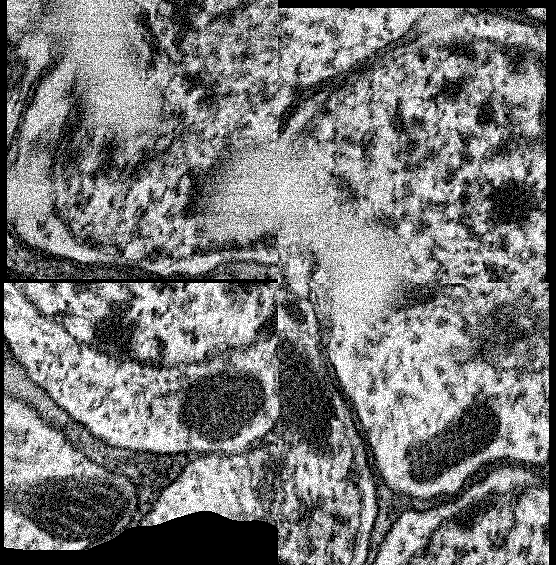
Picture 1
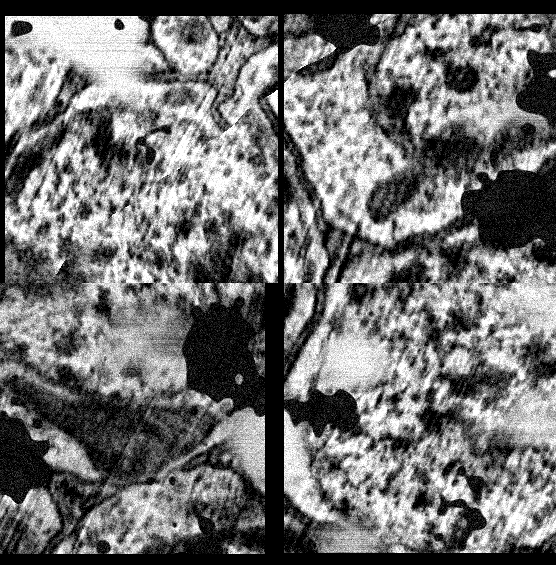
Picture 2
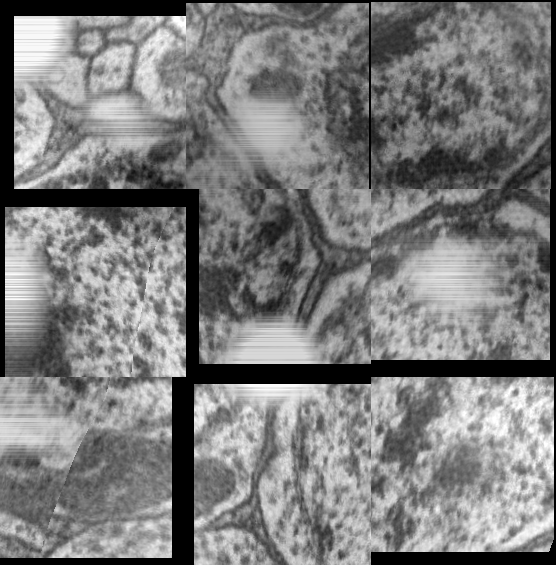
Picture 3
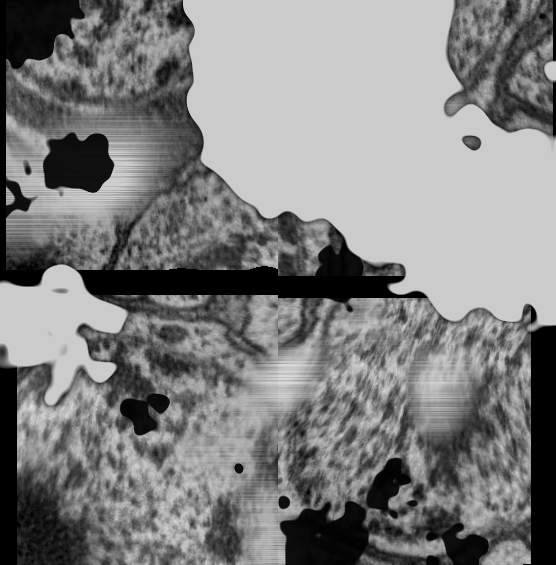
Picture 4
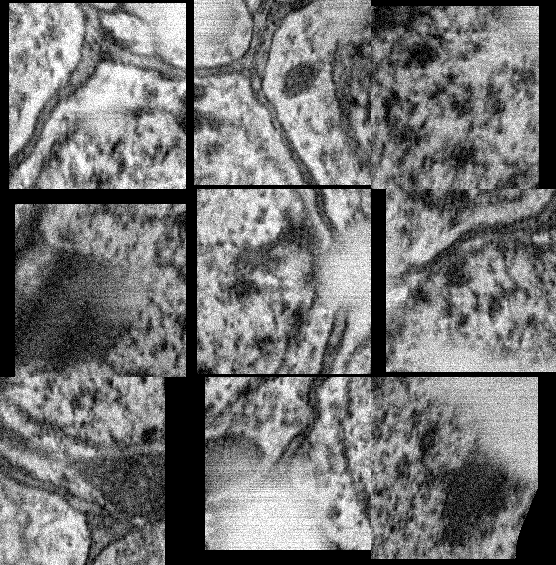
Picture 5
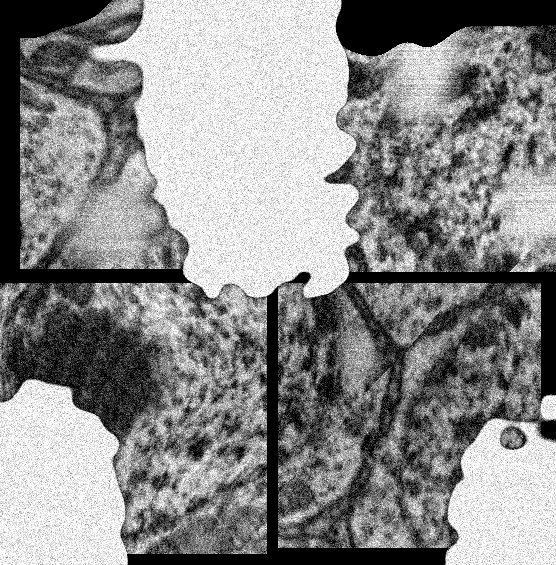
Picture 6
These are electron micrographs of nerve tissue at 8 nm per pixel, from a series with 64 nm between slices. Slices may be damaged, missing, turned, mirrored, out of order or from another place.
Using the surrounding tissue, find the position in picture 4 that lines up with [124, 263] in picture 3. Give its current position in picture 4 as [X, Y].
[148, 450]

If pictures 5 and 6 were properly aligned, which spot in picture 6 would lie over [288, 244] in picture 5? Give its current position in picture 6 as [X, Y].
[314, 315]

